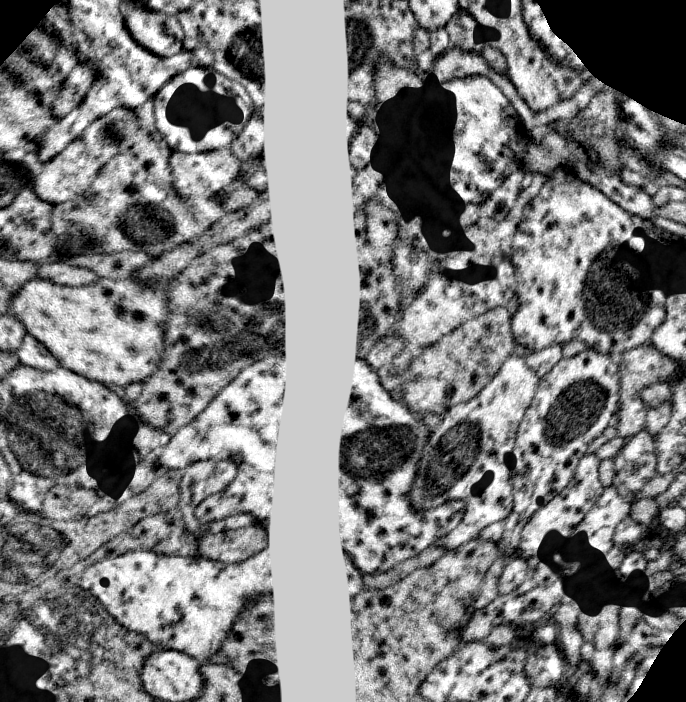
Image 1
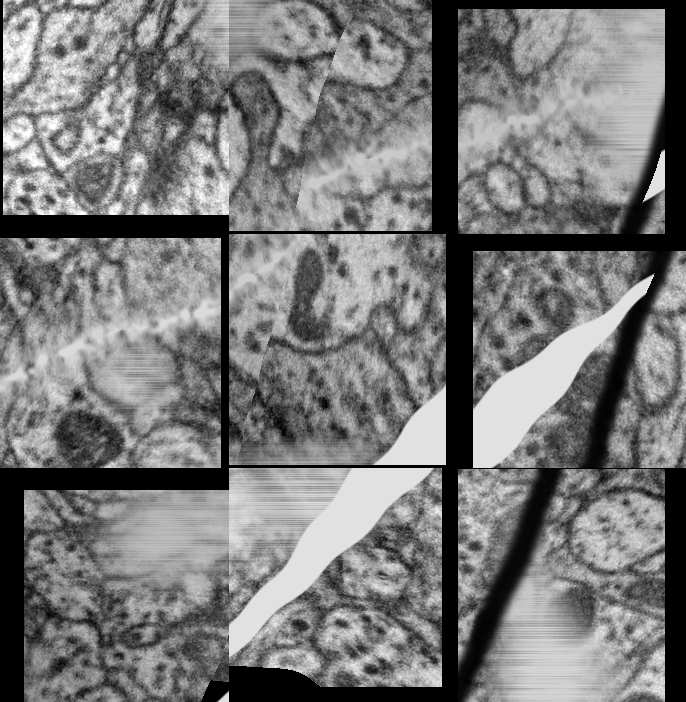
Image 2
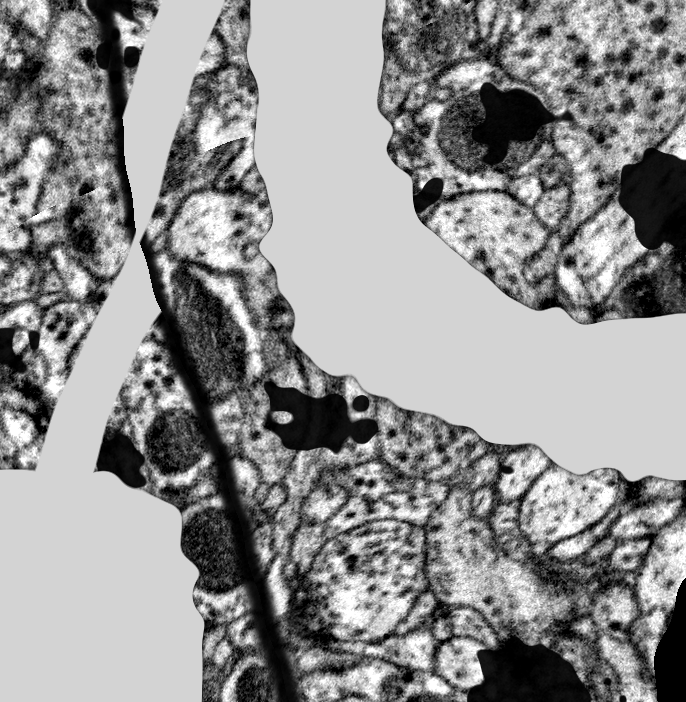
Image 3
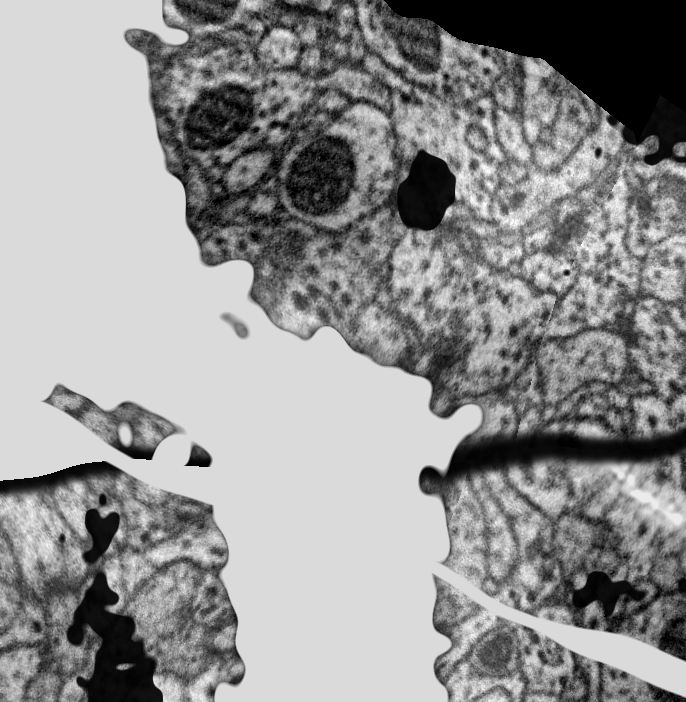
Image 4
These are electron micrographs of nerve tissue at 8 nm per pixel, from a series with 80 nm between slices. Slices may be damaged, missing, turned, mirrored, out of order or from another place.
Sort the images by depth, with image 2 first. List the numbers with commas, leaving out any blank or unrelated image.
2, 4, 1, 3

